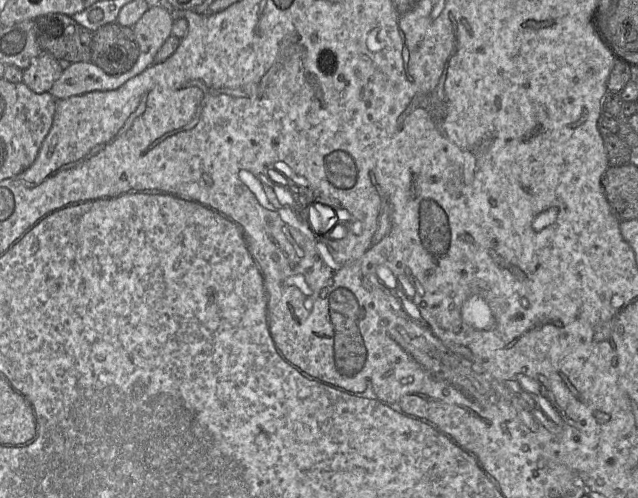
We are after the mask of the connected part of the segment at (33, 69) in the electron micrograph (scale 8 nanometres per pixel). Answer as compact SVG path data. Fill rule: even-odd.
M41 52L23 70L23 82L34 92L49 92L63 73L59 61L50 53Z

